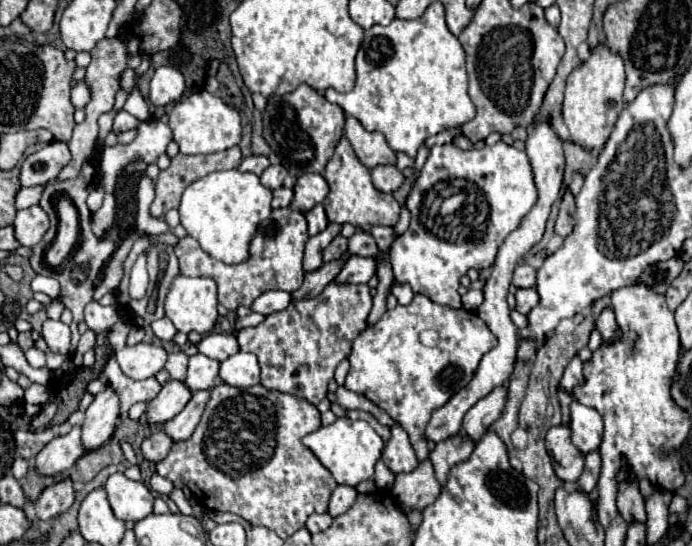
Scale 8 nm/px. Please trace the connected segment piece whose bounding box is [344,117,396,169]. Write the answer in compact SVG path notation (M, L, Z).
M346 117L346 129L344 129L348 141L352 143L358 159L362 165L368 169L376 165L394 165L396 163L396 153L388 147L386 139L382 133L366 131L358 119Z

